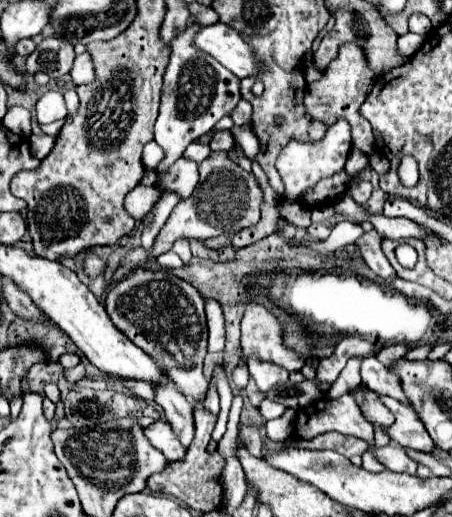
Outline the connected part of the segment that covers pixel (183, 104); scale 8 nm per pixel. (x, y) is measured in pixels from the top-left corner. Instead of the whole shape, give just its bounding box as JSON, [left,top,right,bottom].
[154,21,240,171]

